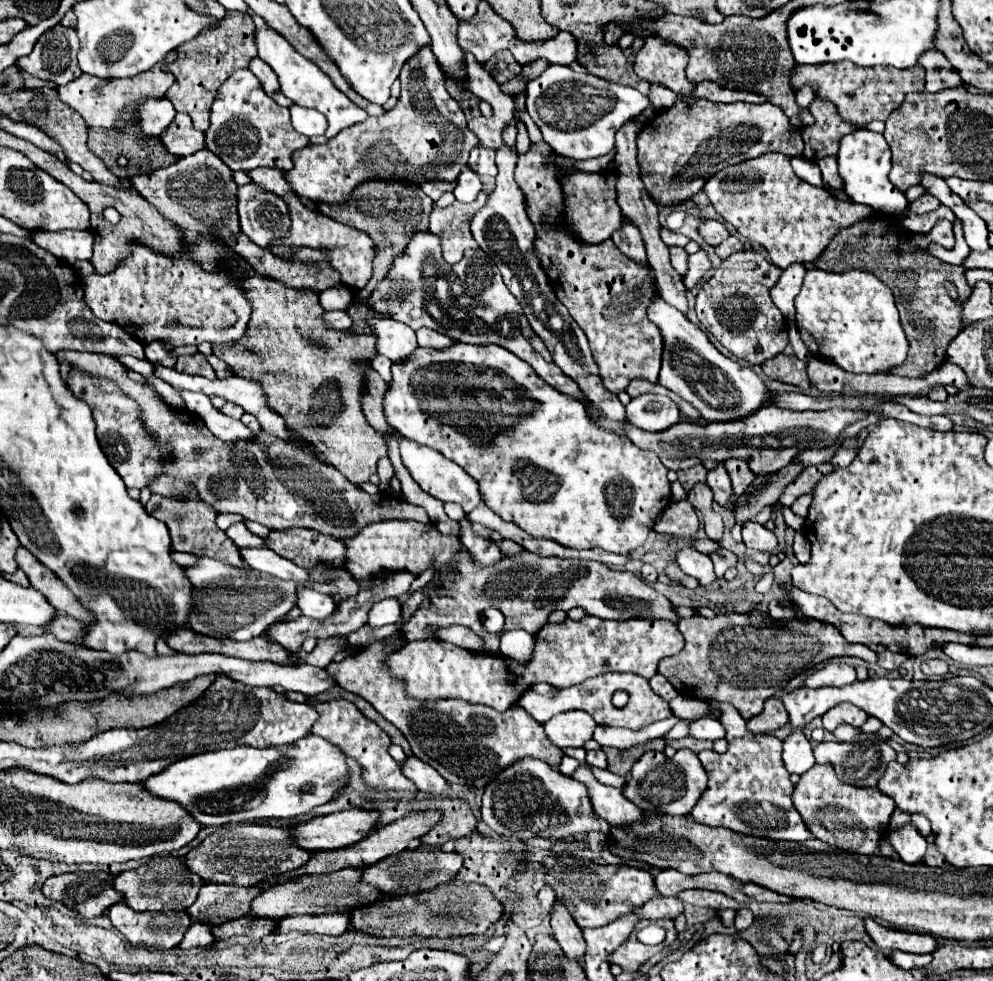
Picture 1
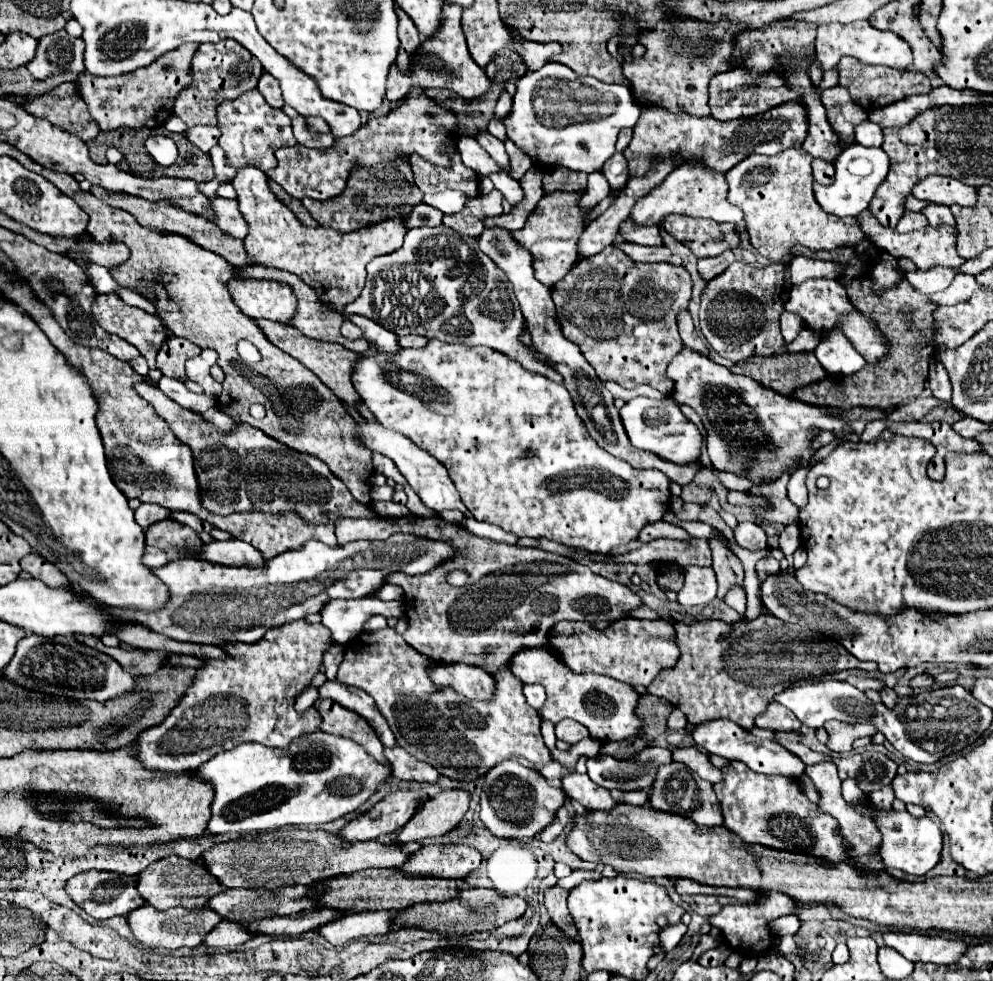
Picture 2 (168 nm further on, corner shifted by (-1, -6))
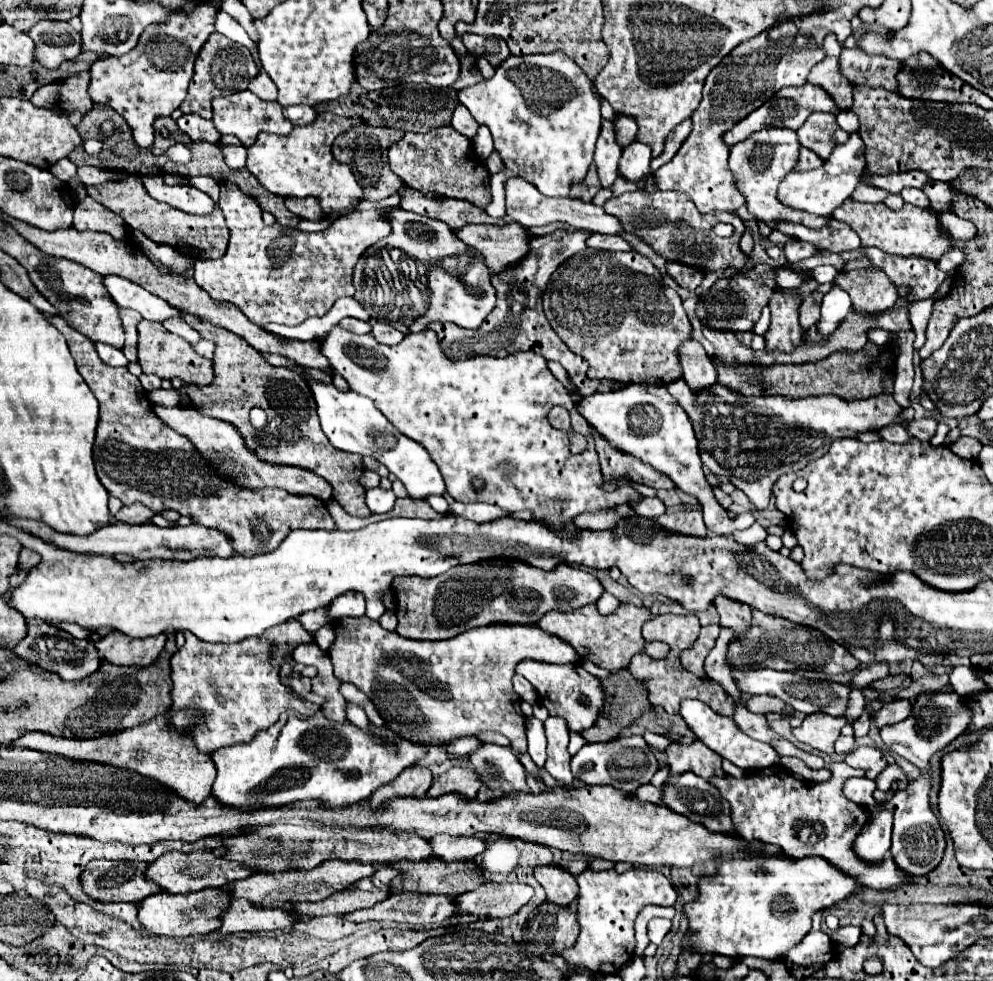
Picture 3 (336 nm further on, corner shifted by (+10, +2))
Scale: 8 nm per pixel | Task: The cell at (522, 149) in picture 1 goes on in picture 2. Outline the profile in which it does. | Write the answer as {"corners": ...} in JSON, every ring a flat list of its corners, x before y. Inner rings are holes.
{"corners":[[505,140,505,148,509,152,509,158,511,158,511,176,515,180,521,180,523,174,533,166,533,162,529,160,529,154,525,156,525,152,517,150,517,144,511,142,511,140]]}

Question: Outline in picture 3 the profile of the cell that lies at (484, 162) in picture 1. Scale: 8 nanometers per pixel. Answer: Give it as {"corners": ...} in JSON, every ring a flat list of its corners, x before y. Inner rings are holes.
{"corners":[[508,180,506,182,506,208,508,208,508,220,518,222,526,228,530,226,546,226,552,222,566,222,578,230,588,230,588,232,598,232,598,234,620,234,622,224,614,220,614,216,606,216,600,206,574,200,574,198,548,198,542,196,532,184,526,184,526,180]]}

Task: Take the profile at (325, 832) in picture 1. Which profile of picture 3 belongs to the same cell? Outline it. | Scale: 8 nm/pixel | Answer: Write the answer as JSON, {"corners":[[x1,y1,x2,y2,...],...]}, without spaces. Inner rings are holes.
{"corners":[[412,766,406,768,396,780,392,780,390,784,378,788,378,792,374,792,374,796,370,798,370,804,374,808,380,808,382,802,386,802,388,798,394,796,426,796,428,788,432,786,432,772,424,766]]}

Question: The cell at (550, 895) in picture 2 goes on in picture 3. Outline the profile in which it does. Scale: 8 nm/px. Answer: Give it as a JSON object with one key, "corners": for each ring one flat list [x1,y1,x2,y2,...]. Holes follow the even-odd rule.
{"corners":[[556,864,538,866,534,870,534,876,542,884,542,888,546,890,548,902,554,902,558,906,566,906,576,900,576,896,578,896,576,878,568,870,564,870,562,866,556,866]]}

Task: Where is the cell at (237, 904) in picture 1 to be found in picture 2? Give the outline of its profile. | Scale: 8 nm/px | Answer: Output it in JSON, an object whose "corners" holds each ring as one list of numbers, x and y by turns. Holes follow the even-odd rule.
{"corners":[[289,886,289,888,281,888,281,890,239,890,239,888,229,888,223,890,221,894,213,896,207,902,207,908,211,908,213,912,217,912,223,920,233,920,239,924,249,924,253,920,261,920,261,918,269,918,269,916,289,916,301,910,309,910,313,908,313,904,309,904,309,900,301,900,301,892,305,892,305,886]]}

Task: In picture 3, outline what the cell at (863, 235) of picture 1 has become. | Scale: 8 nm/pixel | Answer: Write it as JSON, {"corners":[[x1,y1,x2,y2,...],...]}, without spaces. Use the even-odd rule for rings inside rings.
{"corners":[[866,342,866,346,858,352,834,352,828,358,820,362,806,362,806,364,772,364,772,366,756,366,756,364,742,364,742,366,722,366,716,362,714,354,710,354,710,360,718,372,716,382,722,386,728,386,730,390,742,394,742,396,786,396,786,398,806,398,806,396,822,396,822,394,834,394,842,400,860,400,882,394,882,376,888,370,892,370,894,362,894,350,892,344,876,346,872,342]]}

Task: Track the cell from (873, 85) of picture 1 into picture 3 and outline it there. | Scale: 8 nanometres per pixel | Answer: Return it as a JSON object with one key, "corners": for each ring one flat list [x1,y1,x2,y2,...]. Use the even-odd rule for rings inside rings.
{"corners":[[844,48,840,54,842,76,850,80,850,84,866,84,870,88,886,88,896,92,898,82,896,74,900,68,898,60,882,58,882,56,866,56,860,48]]}

